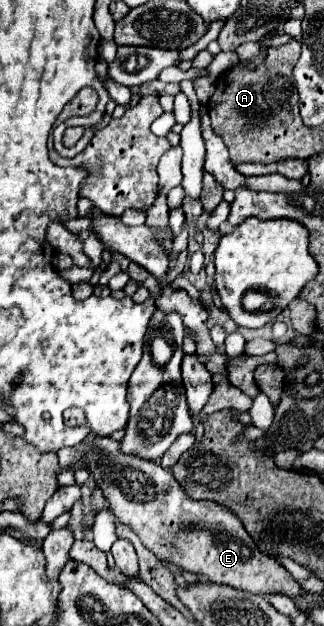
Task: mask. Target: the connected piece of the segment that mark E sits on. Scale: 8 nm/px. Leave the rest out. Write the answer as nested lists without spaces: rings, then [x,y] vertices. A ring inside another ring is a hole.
[[[96,438],[92,444],[62,448],[58,452],[60,466],[68,468],[80,454],[86,456],[86,466],[102,486],[110,510],[122,524],[138,534],[142,544],[156,554],[160,562],[176,564],[186,572],[206,576],[210,582],[250,594],[272,596],[272,592],[284,592],[292,600],[308,594],[282,564],[258,550],[230,508],[216,502],[194,500],[180,488],[170,470],[164,470],[156,462],[122,454],[118,442],[112,438]]]

